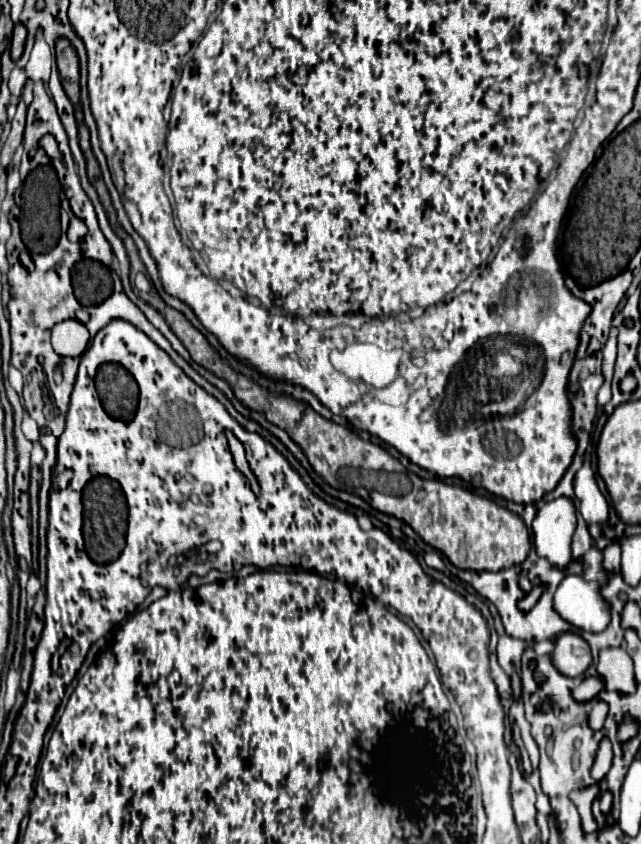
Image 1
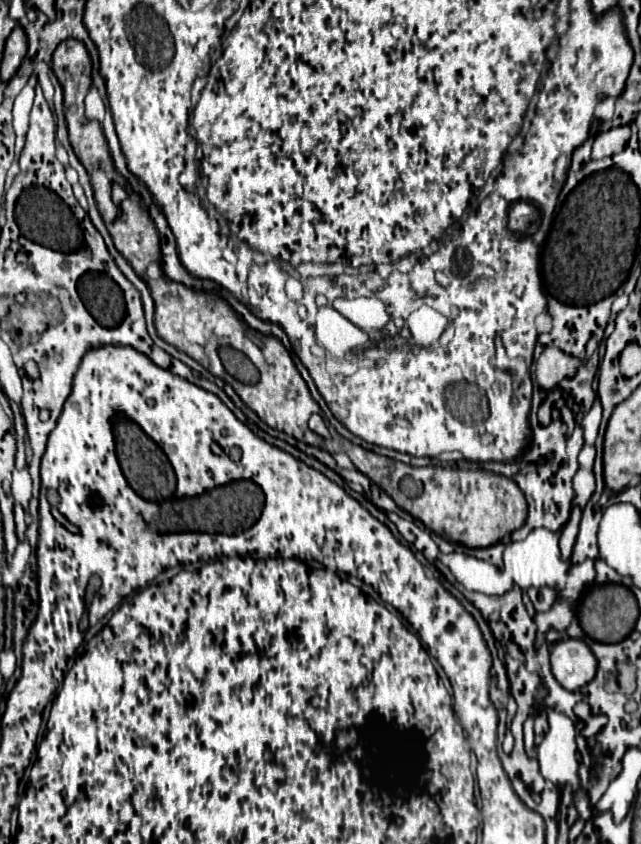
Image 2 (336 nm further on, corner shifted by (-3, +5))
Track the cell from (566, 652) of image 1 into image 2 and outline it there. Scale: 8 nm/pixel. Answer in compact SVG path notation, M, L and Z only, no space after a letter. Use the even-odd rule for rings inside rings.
M562 639L550 651L552 675L568 689L576 691L596 675L596 657L582 639Z

